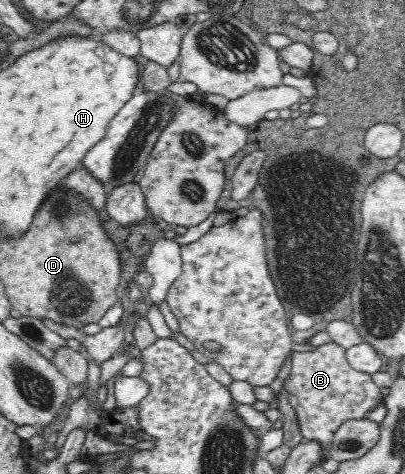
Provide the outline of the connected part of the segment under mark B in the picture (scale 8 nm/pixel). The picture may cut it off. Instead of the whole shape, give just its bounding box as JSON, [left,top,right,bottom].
[283,342,383,450]

